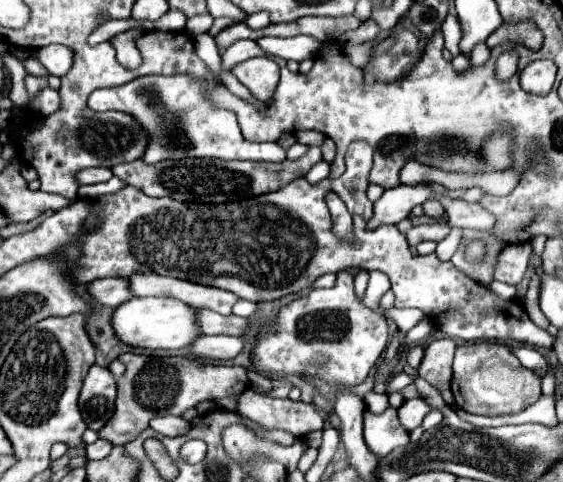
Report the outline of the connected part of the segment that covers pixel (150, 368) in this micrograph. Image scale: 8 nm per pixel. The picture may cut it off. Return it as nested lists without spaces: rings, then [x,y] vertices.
[[[125,353],[119,355],[127,371],[117,381],[115,413],[99,431],[101,439],[113,445],[125,445],[133,441],[137,433],[147,429],[155,415],[183,415],[185,409],[195,407],[199,401],[219,401],[227,395],[241,393],[247,385],[247,369],[235,365],[207,365],[185,357],[149,357]]]

